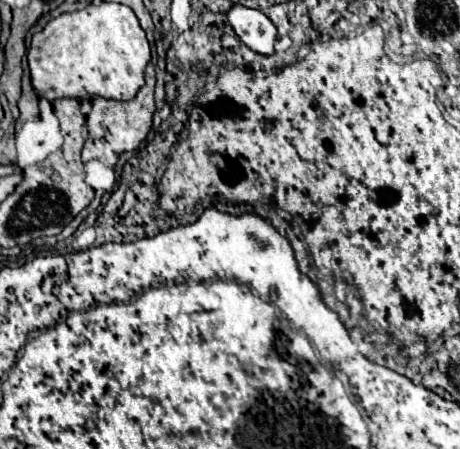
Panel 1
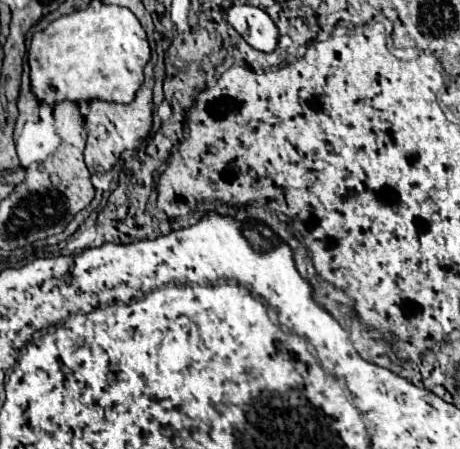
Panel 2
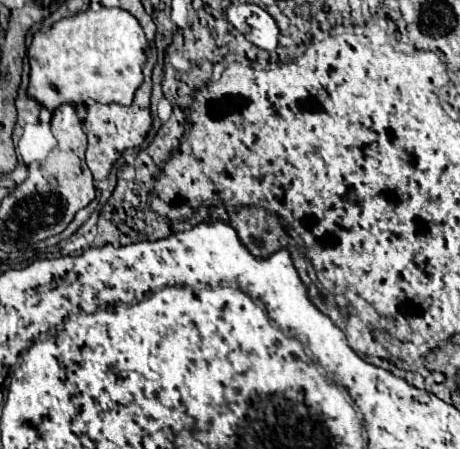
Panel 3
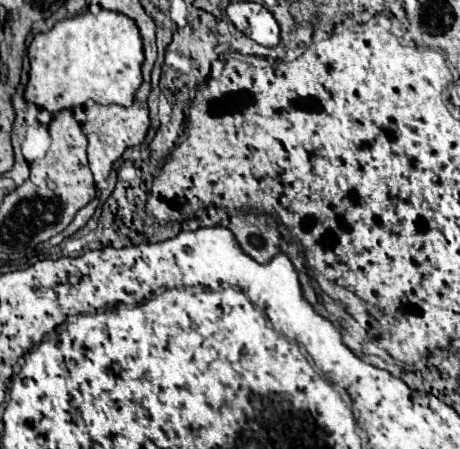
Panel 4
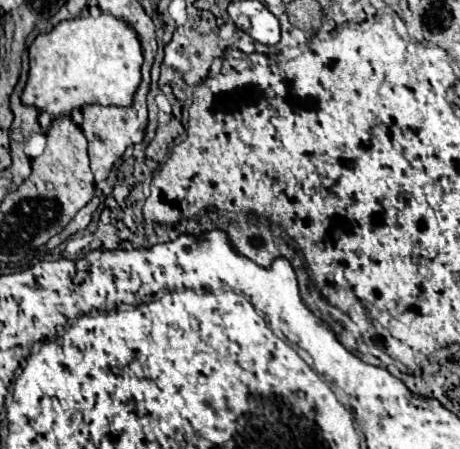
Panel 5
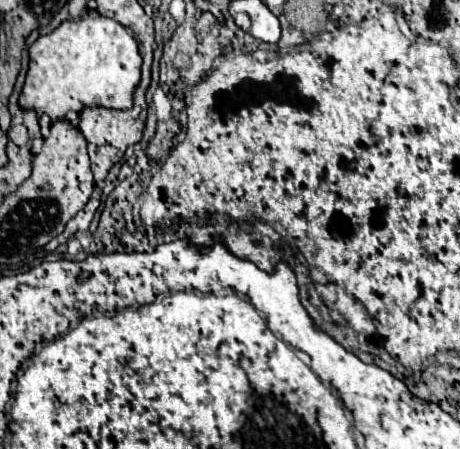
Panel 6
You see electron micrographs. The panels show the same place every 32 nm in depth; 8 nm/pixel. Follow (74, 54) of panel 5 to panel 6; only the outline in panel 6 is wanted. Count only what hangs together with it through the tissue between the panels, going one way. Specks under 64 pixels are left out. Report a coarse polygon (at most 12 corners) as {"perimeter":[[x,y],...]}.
{"perimeter":[[106,16],[66,20],[30,46],[18,104],[62,120],[126,110],[134,36]]}

